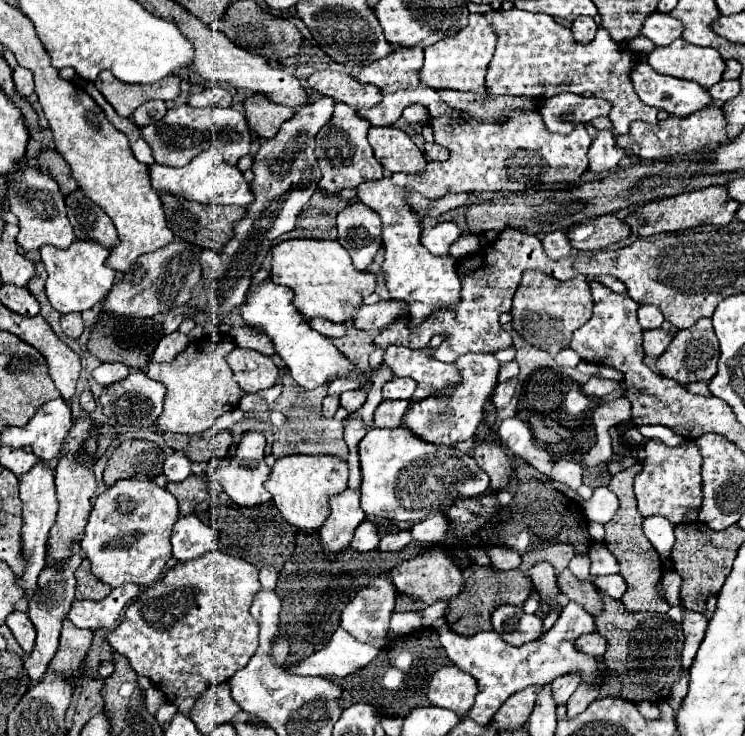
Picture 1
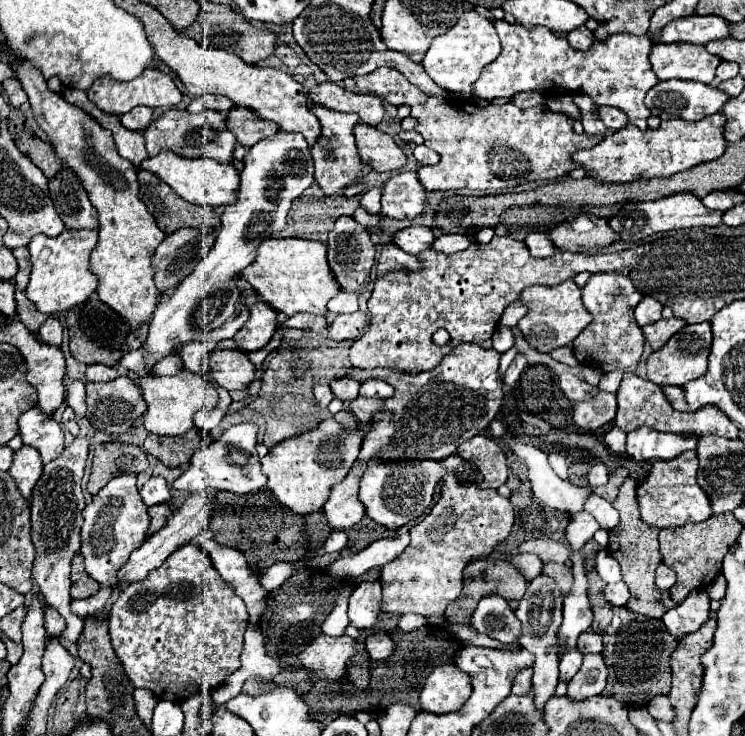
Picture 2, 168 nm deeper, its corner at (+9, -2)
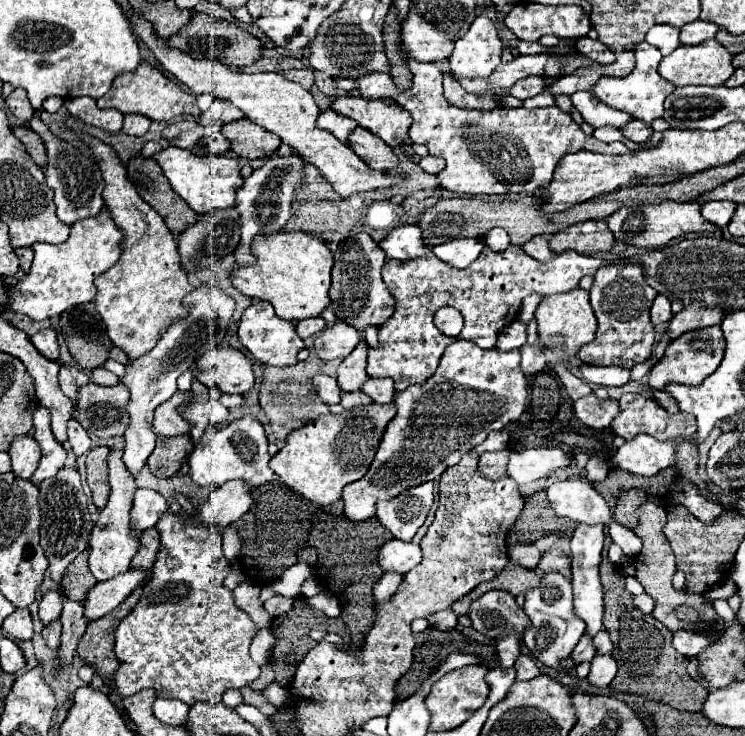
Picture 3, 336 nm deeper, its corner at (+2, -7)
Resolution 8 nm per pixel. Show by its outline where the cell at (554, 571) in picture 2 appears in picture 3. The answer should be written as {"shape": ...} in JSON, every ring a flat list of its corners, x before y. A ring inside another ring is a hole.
{"shape":[[556,547,548,549,542,553,542,559,538,563,538,567,544,571,544,573,552,573,552,571,560,571,562,575,568,575,570,577,570,559]]}

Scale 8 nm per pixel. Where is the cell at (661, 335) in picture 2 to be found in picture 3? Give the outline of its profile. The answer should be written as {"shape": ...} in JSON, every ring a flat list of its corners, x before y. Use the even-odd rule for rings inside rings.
{"shape":[[688,303,678,315,672,317,668,323,668,333,672,339,680,337,686,331,708,327,708,325,718,325,726,317,726,311,722,307,706,307,704,303]]}

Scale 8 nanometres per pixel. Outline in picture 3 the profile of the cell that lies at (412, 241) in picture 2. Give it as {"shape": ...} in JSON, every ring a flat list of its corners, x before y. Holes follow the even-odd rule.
{"shape":[[402,225,392,229,380,243,380,249,390,257,390,259,414,259,420,257,428,251,424,247,424,241,420,239,420,227,418,225]]}

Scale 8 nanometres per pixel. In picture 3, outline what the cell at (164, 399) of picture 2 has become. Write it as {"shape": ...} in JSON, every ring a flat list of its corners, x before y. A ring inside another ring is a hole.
{"shape":[[178,391,176,395,172,395,172,399,168,399,166,403,162,403,156,411,154,411,154,419,152,419,152,431,156,435,164,435,164,437,174,437,174,435,182,435,188,433,188,421,180,417,178,413,178,405,186,403,190,399,190,393,186,391]]}

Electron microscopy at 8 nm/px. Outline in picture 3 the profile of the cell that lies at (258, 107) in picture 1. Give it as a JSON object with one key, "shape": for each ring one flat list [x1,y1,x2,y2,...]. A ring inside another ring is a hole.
{"shape":[[250,119,226,123,222,127,224,137,230,141,230,149,242,159,266,159,280,147,280,137,260,129]]}

